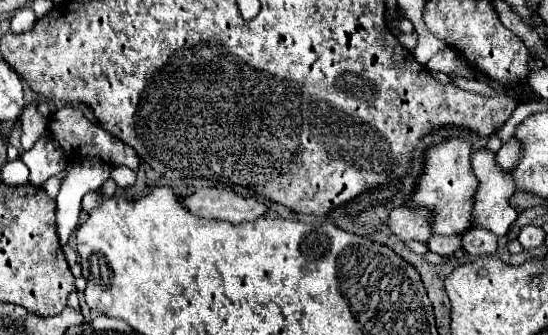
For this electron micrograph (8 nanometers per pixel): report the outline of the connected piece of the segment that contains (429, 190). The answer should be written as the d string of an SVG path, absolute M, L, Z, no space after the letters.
M450 138L426 152L426 168L418 178L418 188L408 200L408 206L426 206L434 210L432 228L436 234L462 234L470 228L470 212L474 204L474 192L478 190L478 180L470 164L472 146L462 138Z

